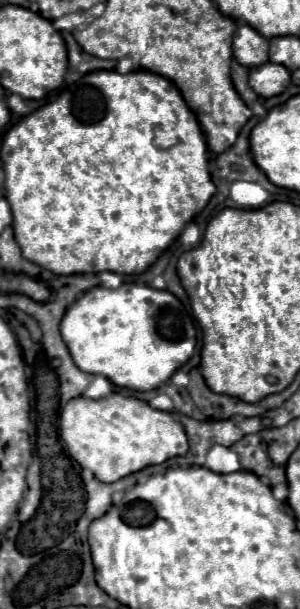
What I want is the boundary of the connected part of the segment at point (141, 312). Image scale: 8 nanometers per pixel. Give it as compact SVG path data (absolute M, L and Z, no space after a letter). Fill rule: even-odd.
M137 282L118 289L94 287L86 291L64 315L60 333L78 369L104 375L118 387L152 391L164 385L196 349L196 329L170 291Z

